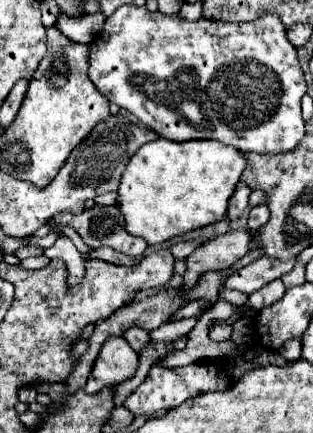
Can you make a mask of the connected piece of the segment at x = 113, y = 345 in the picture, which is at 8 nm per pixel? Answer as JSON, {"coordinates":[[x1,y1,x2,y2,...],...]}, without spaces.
{"coordinates":[[122,336,110,338,102,346,84,390,88,394,94,394,106,386,118,386,124,380,132,378,134,374,136,374,136,352]]}

